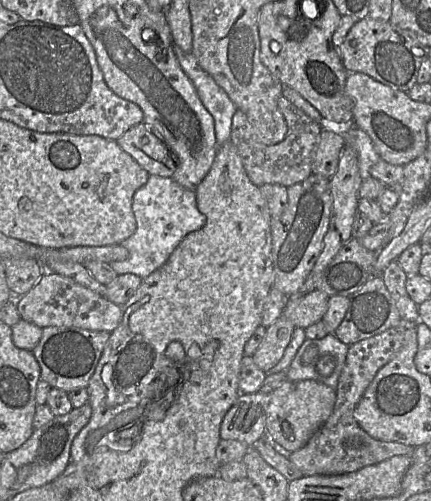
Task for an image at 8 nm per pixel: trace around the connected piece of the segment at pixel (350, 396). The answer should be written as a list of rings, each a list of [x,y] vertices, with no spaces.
[[[401,324],[349,345],[344,366],[338,377],[335,390],[336,401],[331,415],[301,449],[291,452],[288,456],[304,476],[341,475],[380,463],[393,456],[411,455],[415,447],[374,439],[359,426],[354,418],[354,409],[378,370],[400,351],[404,342],[405,329],[406,325]]]

